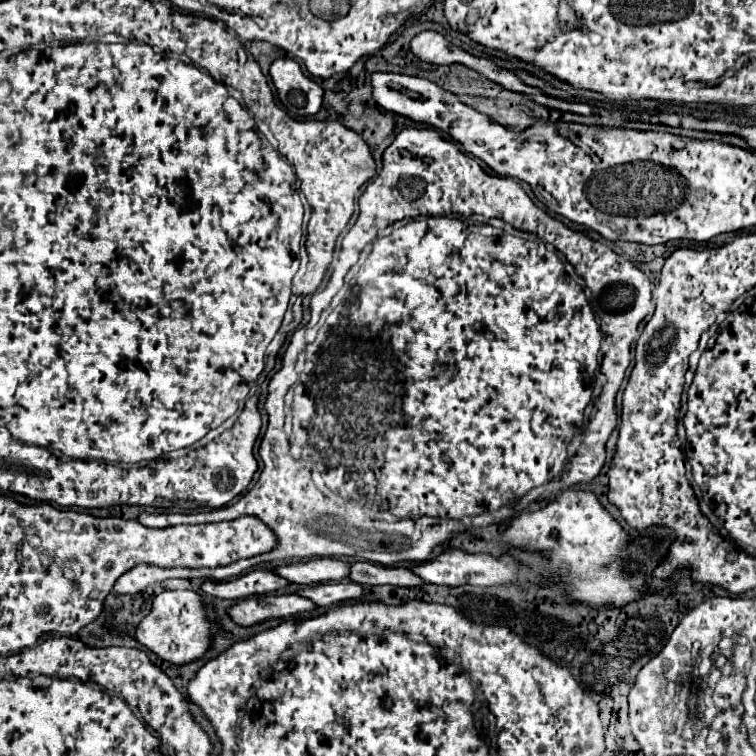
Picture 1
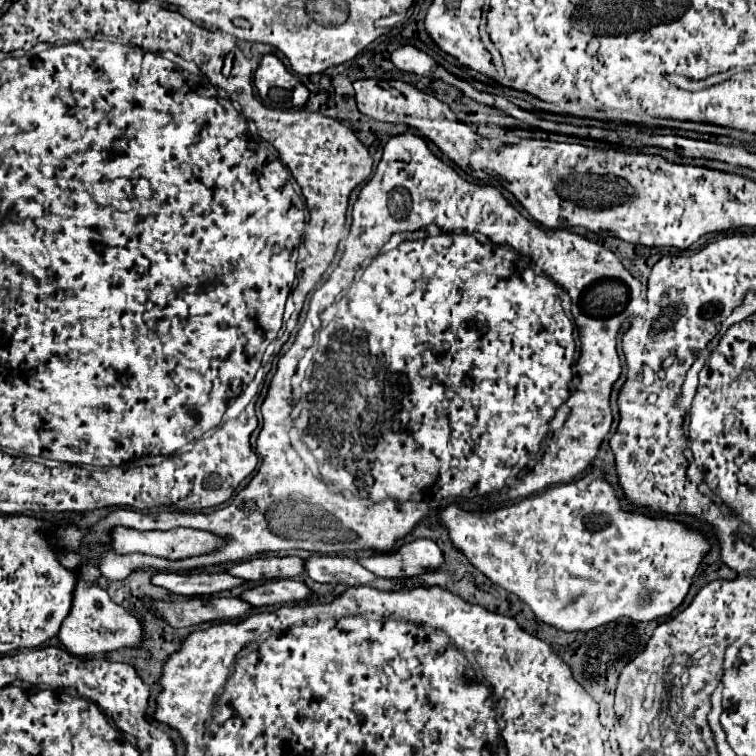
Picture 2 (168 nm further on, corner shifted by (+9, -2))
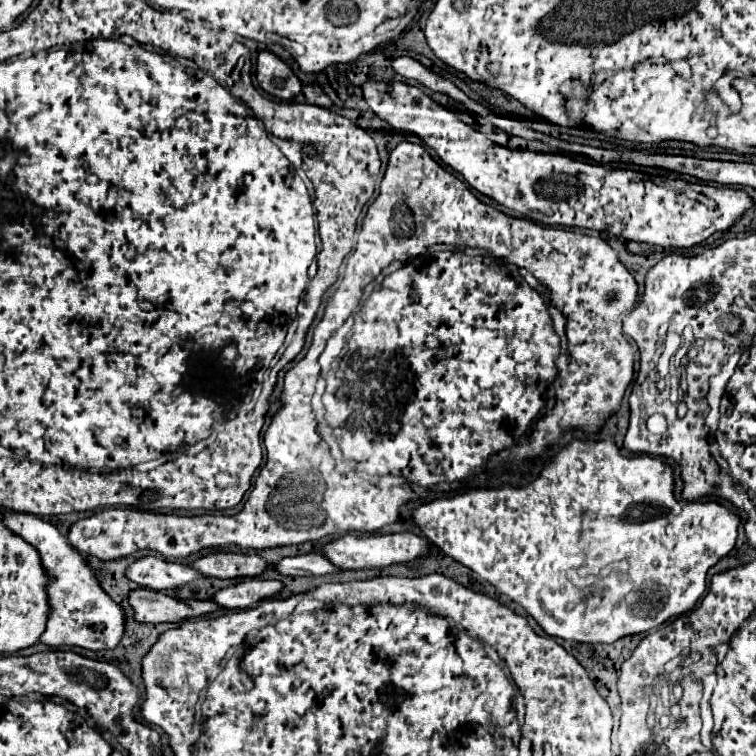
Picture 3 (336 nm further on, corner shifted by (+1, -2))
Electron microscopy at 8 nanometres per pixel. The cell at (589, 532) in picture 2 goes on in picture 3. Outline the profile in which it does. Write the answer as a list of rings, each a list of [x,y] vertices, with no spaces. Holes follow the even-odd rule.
[[[611,439],[599,441],[599,443],[581,443],[581,441],[571,441],[563,451],[571,451],[567,455],[561,455],[557,459],[547,461],[543,467],[541,475],[531,481],[529,485],[521,489],[513,487],[499,487],[499,489],[477,489],[469,491],[465,495],[455,495],[449,499],[437,499],[427,505],[421,505],[419,509],[413,511],[415,523],[421,527],[425,537],[443,549],[449,557],[455,561],[463,563],[477,575],[481,575],[485,581],[495,585],[501,593],[509,595],[513,601],[523,605],[527,613],[545,629],[547,635],[551,637],[561,637],[561,639],[571,639],[571,641],[581,641],[581,643],[613,643],[625,635],[633,633],[647,633],[661,623],[665,623],[671,617],[679,617],[687,611],[691,611],[699,597],[707,589],[707,571],[713,567],[721,557],[725,557],[737,539],[737,527],[739,527],[739,517],[725,509],[719,503],[679,503],[673,497],[673,471],[671,467],[663,465],[661,459],[649,457],[649,455],[637,455],[637,457],[625,457],[621,451],[615,447]],[[569,571],[577,571],[577,579],[569,577]],[[581,583],[585,585],[579,585]]]

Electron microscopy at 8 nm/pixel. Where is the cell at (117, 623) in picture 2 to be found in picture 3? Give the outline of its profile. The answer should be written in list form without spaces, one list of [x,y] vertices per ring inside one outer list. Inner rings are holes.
[[[9,511],[5,513],[5,525],[9,525],[9,529],[13,529],[13,533],[23,537],[25,541],[33,543],[33,547],[37,547],[41,553],[45,569],[49,567],[53,577],[57,577],[57,581],[49,585],[49,601],[53,601],[53,617],[49,617],[49,625],[41,635],[41,643],[49,647],[71,645],[91,651],[117,647],[125,633],[127,615],[125,609],[103,591],[87,557],[83,557],[77,549],[73,549],[71,541],[65,535],[61,535],[55,525],[35,515]]]

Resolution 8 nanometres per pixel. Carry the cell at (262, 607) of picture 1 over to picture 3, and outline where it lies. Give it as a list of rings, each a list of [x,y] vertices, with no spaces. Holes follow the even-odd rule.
[[[151,589],[131,591],[129,603],[135,611],[133,619],[141,623],[183,623],[221,609],[213,601],[183,601]]]

